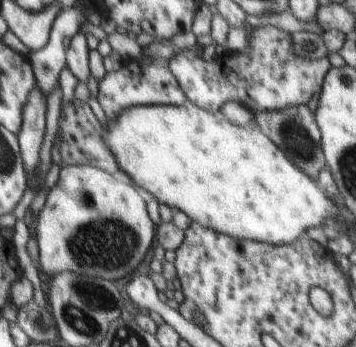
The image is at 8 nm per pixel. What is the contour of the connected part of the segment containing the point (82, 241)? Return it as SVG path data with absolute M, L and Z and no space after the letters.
M64 165L58 183L50 190L37 224L42 270L51 278L65 271L119 280L133 272L155 238L155 226L147 214L145 200L131 184L121 184L117 177L93 165Z

